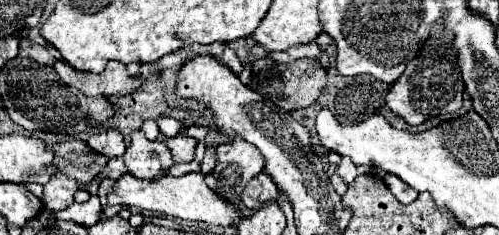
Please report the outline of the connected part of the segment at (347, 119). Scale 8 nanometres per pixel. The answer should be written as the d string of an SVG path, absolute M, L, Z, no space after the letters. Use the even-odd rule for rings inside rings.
M331 53L331 67L329 67L329 81L327 81L327 89L323 91L323 95L319 97L319 101L307 109L299 109L299 111L293 111L291 115L301 123L305 125L309 131L315 131L315 117L319 113L319 109L331 109L331 113L337 117L337 121L341 121L343 125L351 125L351 123L359 123L363 119L367 119L367 115L373 115L373 113L379 113L383 115L395 129L413 129L409 127L399 115L391 113L385 105L385 95L389 91L389 85L385 85L383 81L371 77L371 75L357 75L357 77L343 77L337 69L335 69L335 53Z

